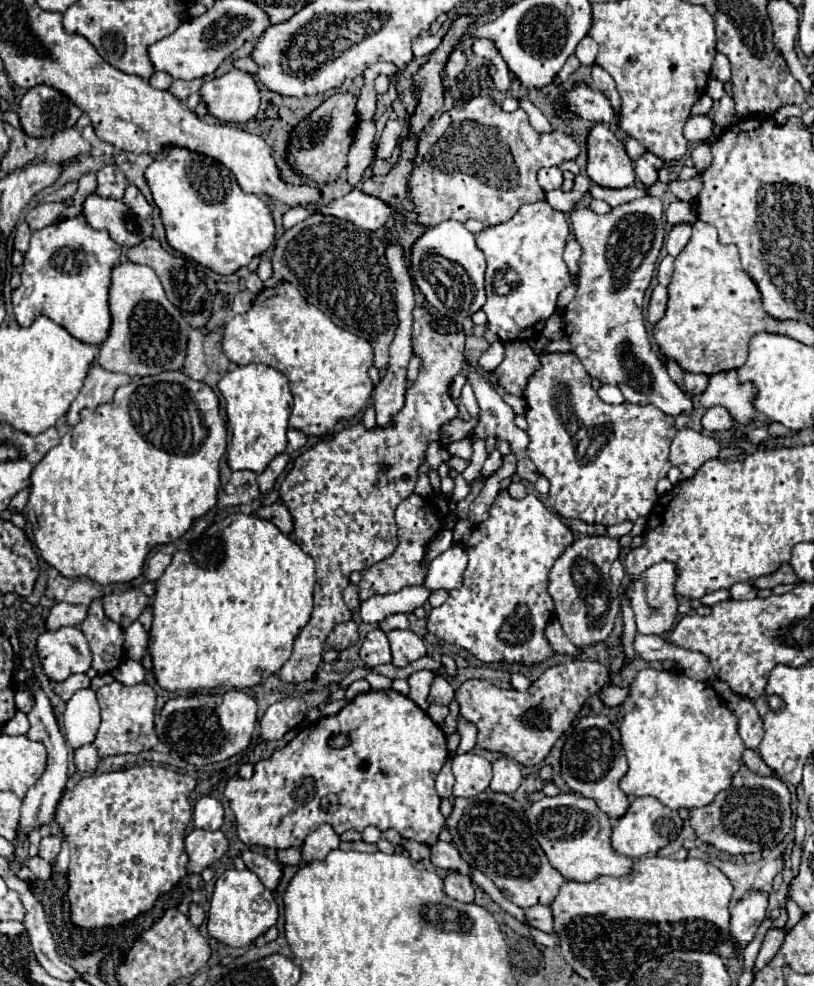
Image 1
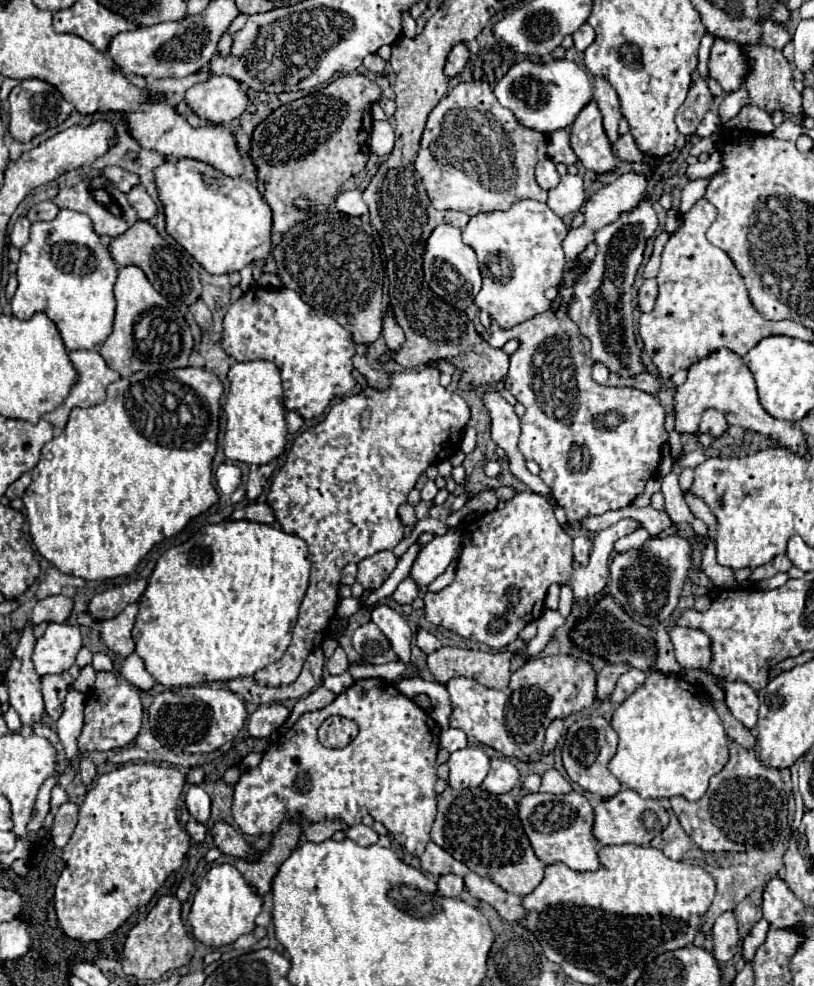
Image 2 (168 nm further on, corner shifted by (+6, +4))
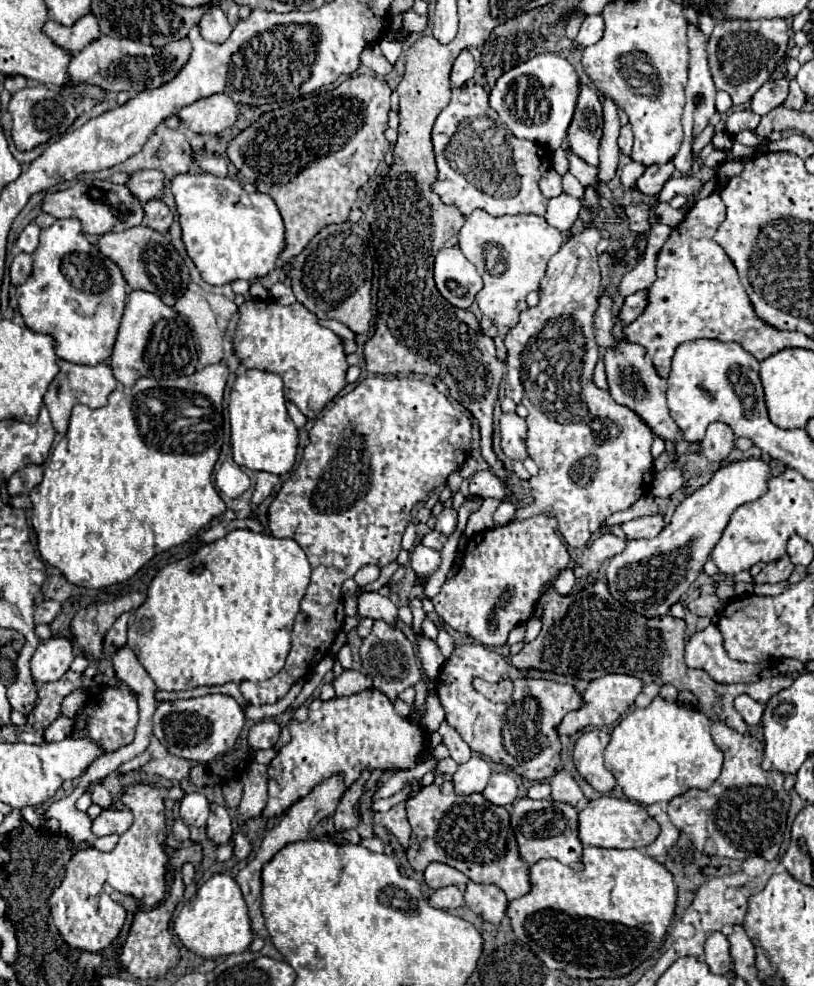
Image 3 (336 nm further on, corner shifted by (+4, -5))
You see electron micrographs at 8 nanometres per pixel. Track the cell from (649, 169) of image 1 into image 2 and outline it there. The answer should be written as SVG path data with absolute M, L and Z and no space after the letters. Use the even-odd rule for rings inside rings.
M625 133L625 135L621 135L621 137L617 139L615 151L617 151L617 157L619 157L619 159L629 161L629 163L633 163L633 161L635 161L635 163L641 163L643 157L645 157L645 155L639 151L639 147L635 145L631 133Z

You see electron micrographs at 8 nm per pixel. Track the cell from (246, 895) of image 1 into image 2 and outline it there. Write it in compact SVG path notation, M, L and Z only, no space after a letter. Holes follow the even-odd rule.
M229 863L213 865L207 875L201 879L199 889L193 897L187 923L197 941L207 947L231 945L243 933L255 929L255 917L263 909L263 899L243 881L243 875Z

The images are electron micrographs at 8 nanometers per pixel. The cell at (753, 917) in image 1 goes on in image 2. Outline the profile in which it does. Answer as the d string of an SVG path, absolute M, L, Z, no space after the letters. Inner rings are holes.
M723 913L713 925L713 957L717 963L729 961L739 951L739 933L733 913Z

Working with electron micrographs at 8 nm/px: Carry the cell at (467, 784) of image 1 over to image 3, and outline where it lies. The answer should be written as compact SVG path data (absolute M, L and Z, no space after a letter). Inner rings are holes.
M473 756L469 762L461 764L453 774L453 786L457 796L469 796L475 792L483 792L487 780L491 776L491 768L485 758Z

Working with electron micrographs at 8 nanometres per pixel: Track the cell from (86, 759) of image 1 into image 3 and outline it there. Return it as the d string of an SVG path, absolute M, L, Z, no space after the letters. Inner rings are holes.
M95 782L95 784L91 784L91 800L95 802L95 804L99 804L99 806L103 806L103 808L107 808L107 806L111 806L111 800L113 796L103 788L103 784L101 782Z

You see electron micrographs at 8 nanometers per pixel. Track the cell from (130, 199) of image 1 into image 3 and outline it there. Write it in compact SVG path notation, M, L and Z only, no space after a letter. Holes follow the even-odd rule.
M161 200L143 204L143 210L145 210L145 226L149 226L161 234L165 234L169 230L169 226L173 222L173 214Z

